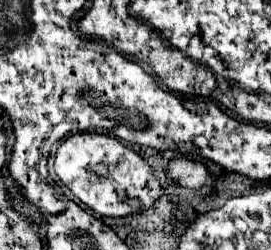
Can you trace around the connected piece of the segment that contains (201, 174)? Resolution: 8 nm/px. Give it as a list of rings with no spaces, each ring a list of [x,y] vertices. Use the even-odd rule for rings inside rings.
[[[170,159],[166,165],[166,179],[172,179],[190,189],[214,185],[214,179],[208,175],[208,169],[202,163],[190,159]]]

